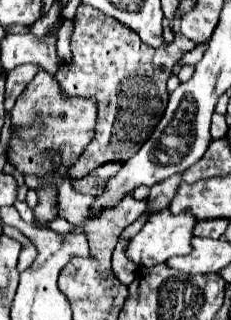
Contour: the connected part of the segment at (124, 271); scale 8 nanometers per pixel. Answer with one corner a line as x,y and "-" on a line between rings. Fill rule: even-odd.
119,239
117,247
113,251
113,273
115,273
115,277
119,277
119,281
123,285
129,285
137,273
137,265
131,259
127,259
127,255
123,253
125,245
127,245
127,239

